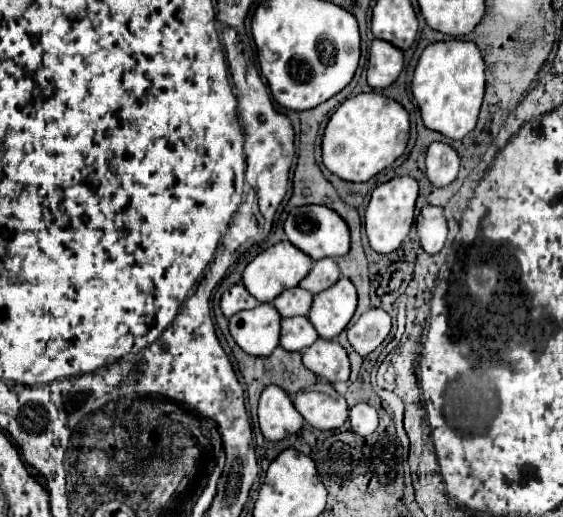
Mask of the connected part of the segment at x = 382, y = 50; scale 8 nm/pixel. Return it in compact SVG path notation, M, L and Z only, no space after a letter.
M378 39L372 41L368 69L366 69L368 85L372 89L390 87L396 81L396 77L400 75L402 67L404 67L404 57L402 57L400 49L396 49L390 43L382 43Z

